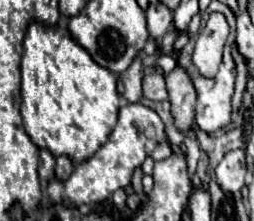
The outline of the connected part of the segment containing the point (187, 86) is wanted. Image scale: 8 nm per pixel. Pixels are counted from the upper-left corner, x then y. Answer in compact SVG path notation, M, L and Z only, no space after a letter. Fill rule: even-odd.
M175 66L167 74L167 92L171 102L171 112L175 118L175 124L181 132L187 132L193 126L195 116L195 88L189 78L189 72L183 66Z

